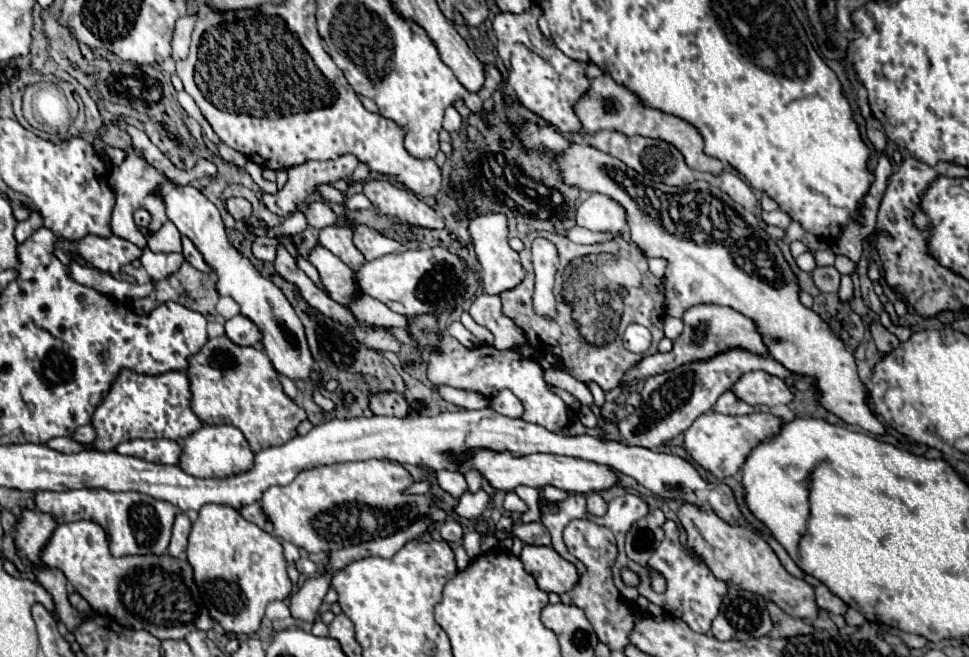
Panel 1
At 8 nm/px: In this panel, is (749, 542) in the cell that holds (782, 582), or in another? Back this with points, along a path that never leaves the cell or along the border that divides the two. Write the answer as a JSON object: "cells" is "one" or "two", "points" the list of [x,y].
{"cells":"one","points":[[754,569]]}

